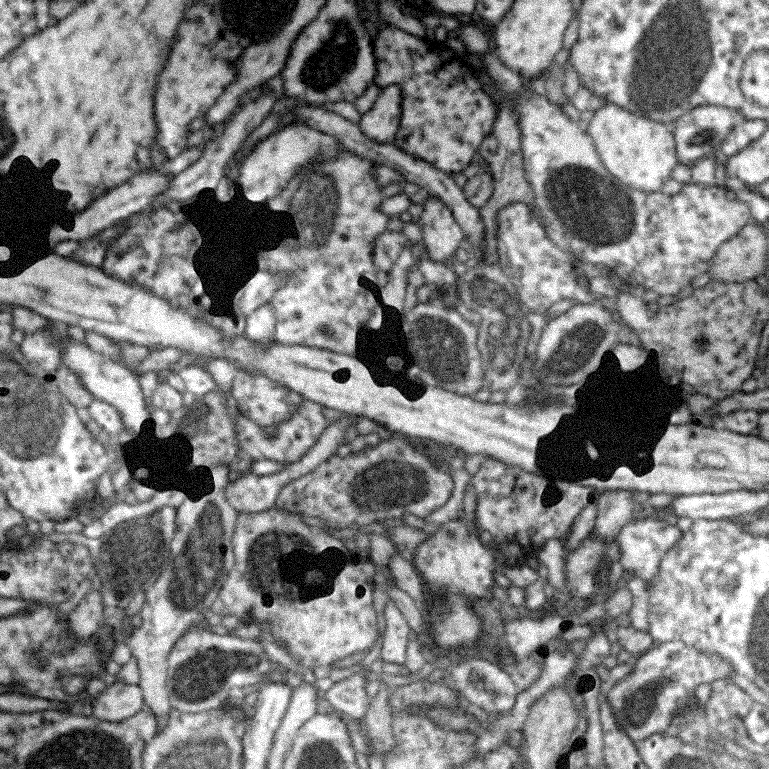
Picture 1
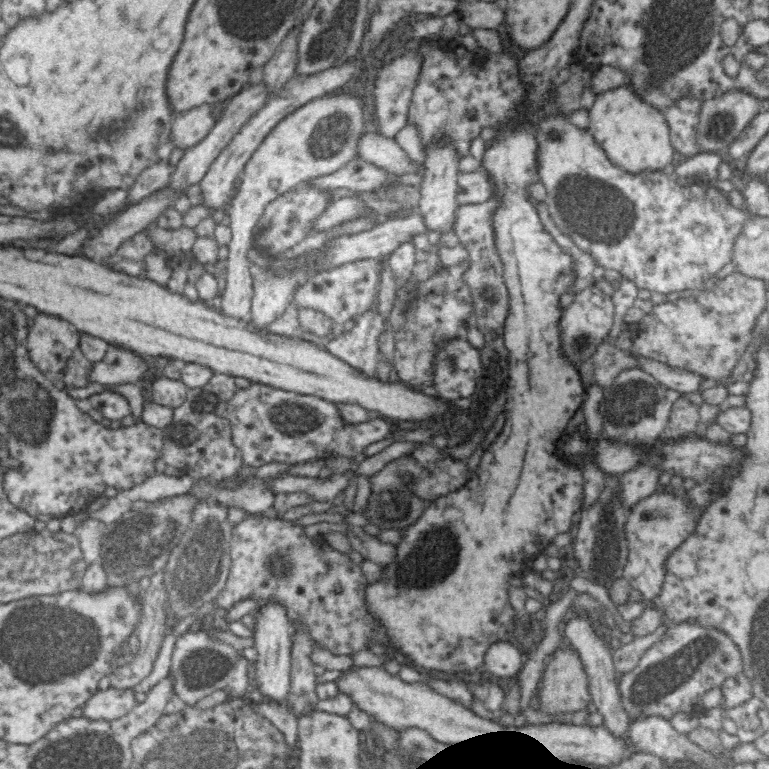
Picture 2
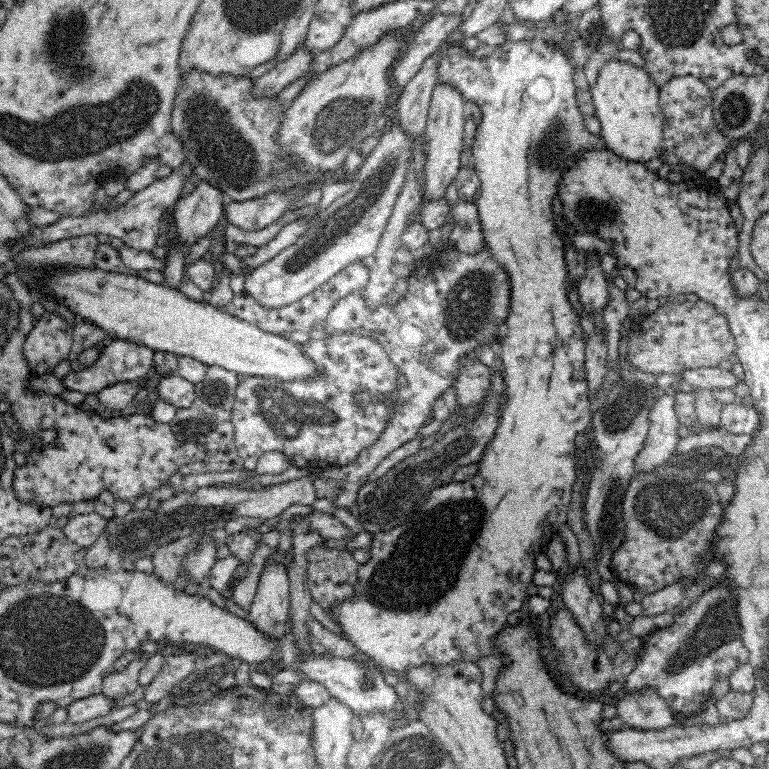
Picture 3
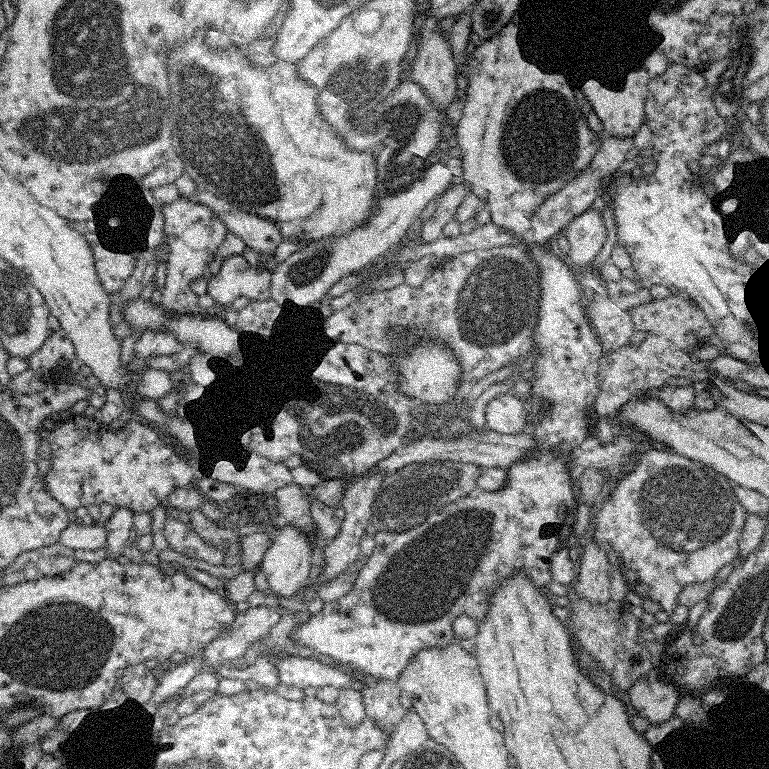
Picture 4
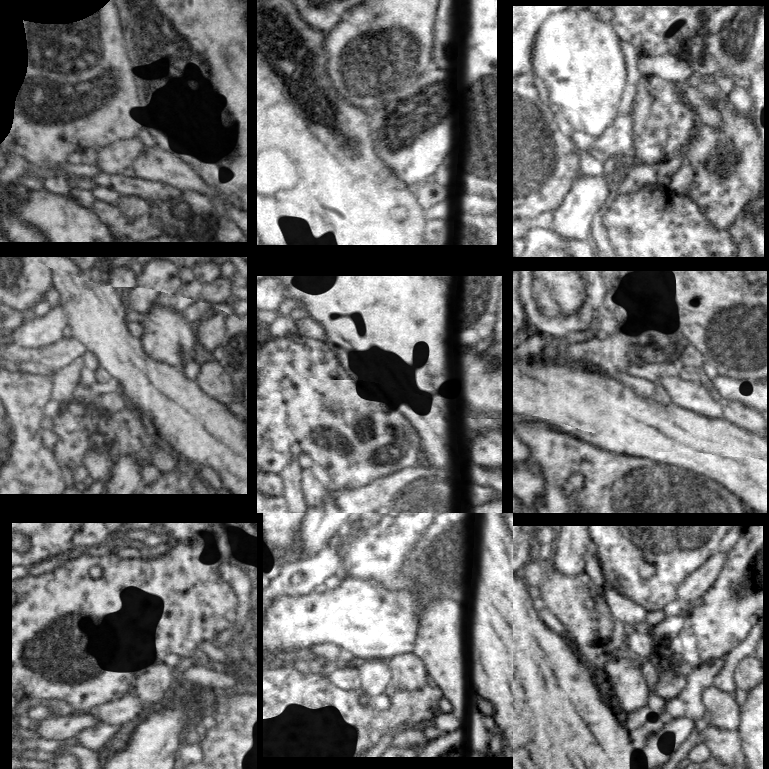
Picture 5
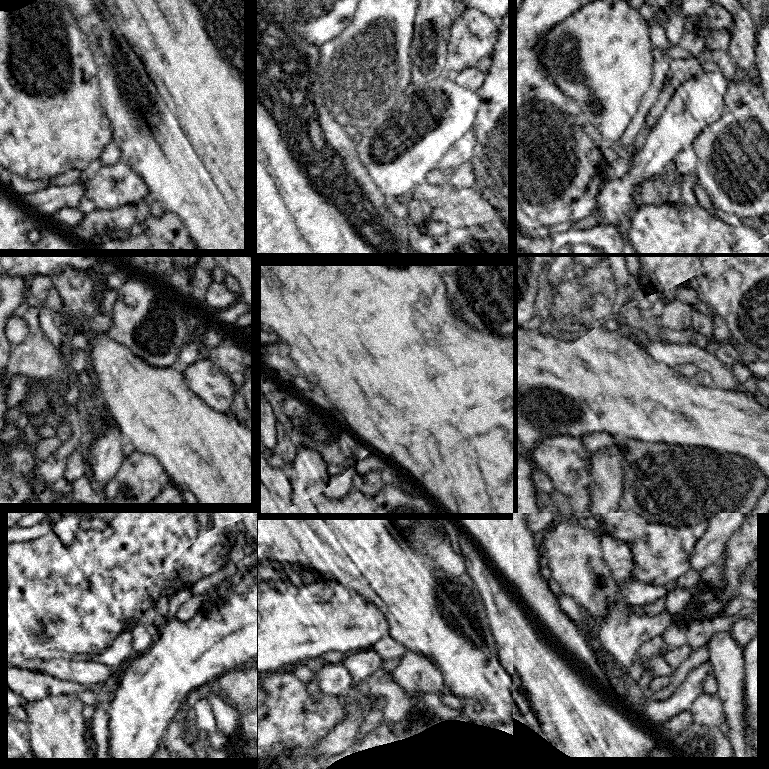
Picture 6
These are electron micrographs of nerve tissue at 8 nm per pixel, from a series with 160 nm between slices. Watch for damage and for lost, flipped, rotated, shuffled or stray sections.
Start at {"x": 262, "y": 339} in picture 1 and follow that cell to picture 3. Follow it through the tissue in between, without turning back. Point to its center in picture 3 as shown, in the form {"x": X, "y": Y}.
{"x": 350, "y": 229}

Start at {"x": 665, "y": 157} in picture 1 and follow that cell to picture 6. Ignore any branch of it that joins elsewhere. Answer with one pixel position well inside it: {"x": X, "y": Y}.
{"x": 601, "y": 56}

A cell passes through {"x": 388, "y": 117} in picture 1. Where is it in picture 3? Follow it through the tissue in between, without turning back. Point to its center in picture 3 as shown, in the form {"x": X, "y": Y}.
{"x": 433, "y": 35}

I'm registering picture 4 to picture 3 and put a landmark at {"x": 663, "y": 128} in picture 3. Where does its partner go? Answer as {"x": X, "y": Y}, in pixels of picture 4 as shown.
{"x": 650, "y": 119}

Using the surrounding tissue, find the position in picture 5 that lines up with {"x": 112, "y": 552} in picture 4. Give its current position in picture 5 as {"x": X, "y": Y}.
{"x": 131, "y": 556}

